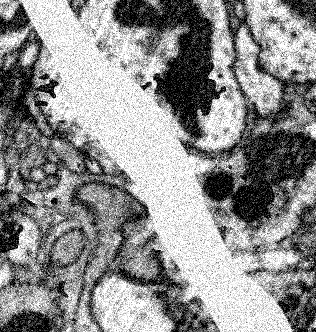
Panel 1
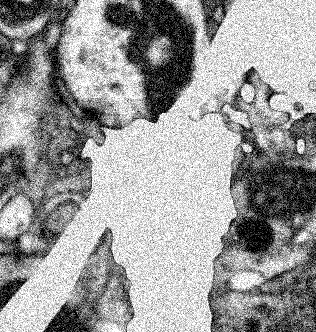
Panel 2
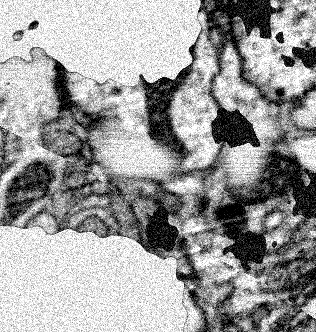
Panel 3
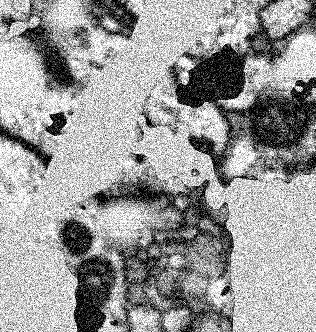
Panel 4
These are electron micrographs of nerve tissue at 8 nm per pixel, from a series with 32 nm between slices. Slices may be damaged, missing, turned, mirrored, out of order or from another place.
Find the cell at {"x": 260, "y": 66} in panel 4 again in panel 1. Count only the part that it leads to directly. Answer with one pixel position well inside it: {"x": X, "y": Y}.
{"x": 265, "y": 91}

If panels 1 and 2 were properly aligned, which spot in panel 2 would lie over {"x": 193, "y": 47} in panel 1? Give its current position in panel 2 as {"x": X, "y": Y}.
{"x": 174, "y": 58}

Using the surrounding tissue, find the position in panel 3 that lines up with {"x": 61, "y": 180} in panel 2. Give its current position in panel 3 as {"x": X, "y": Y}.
{"x": 84, "y": 196}

